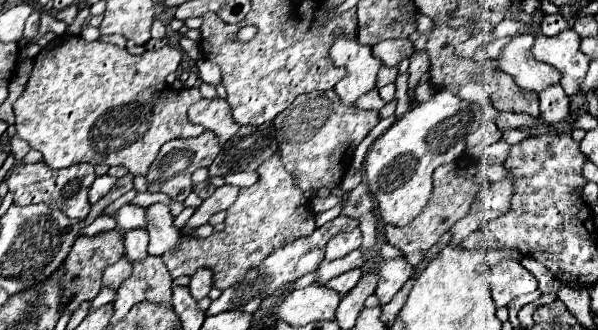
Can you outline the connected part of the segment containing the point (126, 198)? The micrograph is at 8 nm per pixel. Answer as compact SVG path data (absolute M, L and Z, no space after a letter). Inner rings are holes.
M130 190L130 192L126 192L126 194L124 194L124 196L121 196L120 198L115 200L113 203L108 205L104 209L103 214L111 216L114 212L116 212L122 206L130 203L130 200L132 200L132 198L134 198L134 194L136 194L136 190Z

